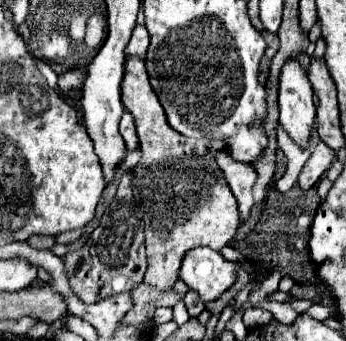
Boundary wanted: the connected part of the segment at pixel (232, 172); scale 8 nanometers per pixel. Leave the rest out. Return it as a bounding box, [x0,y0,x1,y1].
[215,150,257,220]

